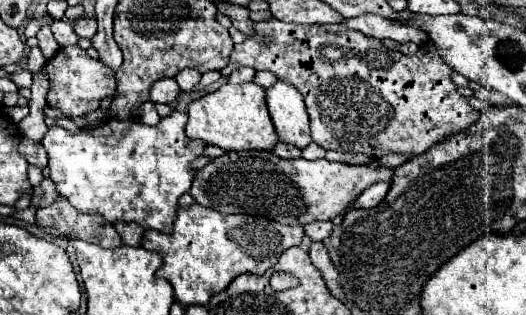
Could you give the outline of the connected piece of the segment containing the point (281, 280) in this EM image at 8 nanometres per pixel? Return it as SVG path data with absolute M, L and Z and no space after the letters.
M276 272L276 274L270 276L270 284L274 286L274 290L286 290L286 288L296 286L298 280L288 272Z

